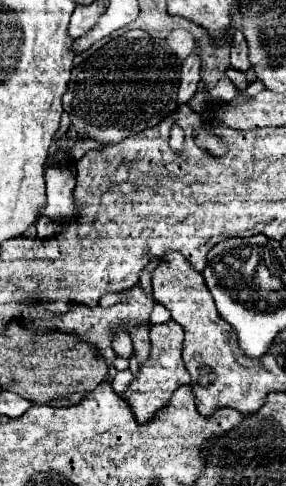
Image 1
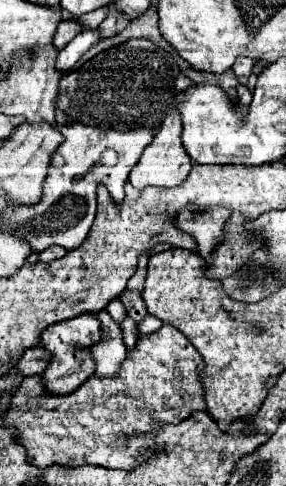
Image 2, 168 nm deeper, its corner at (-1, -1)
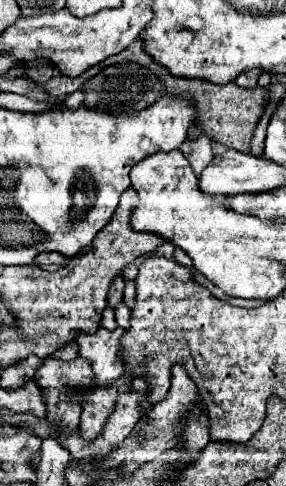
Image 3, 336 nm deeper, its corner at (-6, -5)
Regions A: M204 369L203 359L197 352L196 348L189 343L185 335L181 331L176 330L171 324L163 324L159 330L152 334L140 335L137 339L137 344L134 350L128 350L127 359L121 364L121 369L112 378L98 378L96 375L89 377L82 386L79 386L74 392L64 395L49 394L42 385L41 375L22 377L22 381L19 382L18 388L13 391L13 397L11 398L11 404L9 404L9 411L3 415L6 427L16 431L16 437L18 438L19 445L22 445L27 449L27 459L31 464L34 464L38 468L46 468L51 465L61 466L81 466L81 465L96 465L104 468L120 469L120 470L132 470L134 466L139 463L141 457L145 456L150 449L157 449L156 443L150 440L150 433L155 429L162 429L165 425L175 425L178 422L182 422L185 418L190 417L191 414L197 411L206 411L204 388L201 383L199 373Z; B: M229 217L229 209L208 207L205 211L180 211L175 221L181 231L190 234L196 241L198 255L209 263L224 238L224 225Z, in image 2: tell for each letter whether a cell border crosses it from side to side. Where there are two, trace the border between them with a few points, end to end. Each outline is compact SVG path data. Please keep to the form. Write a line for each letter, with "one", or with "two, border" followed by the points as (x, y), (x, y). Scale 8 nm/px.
A: one
B: one

